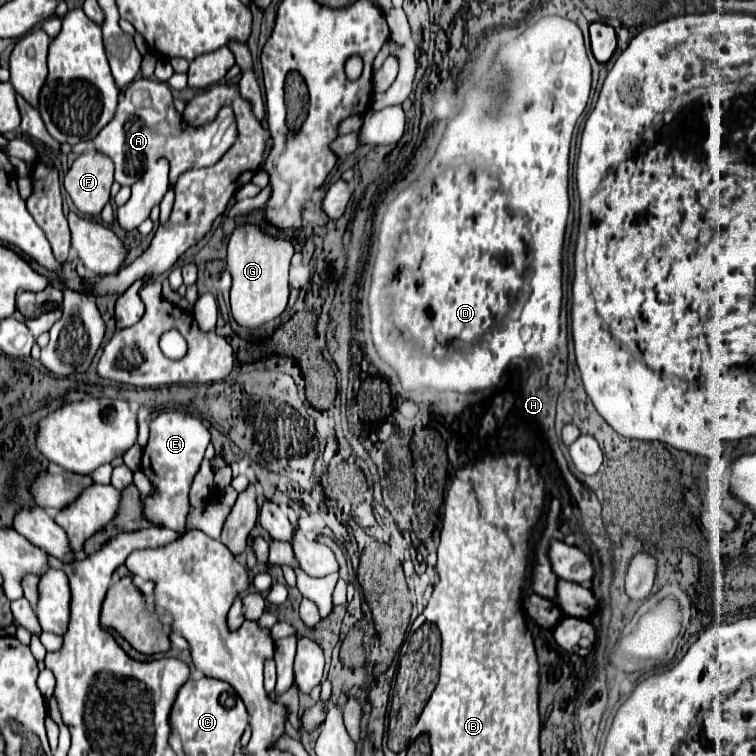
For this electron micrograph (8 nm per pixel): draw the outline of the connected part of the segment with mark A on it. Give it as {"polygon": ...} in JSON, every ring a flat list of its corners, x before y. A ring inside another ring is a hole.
{"polygon":[[140,78,132,82,120,96,116,116,110,124,94,138,94,148,108,156,114,166,114,180,120,186,132,186,136,180,142,178,146,168,160,156,166,156,169,161,169,184,176,184,178,176,188,168,204,168,216,164,224,152,236,140,236,122,234,112,230,108,222,108,218,118,212,124,202,128,188,128,182,122,182,116,176,114,172,104,172,92,164,82],[168,94,170,94,170,108,168,108]]}

